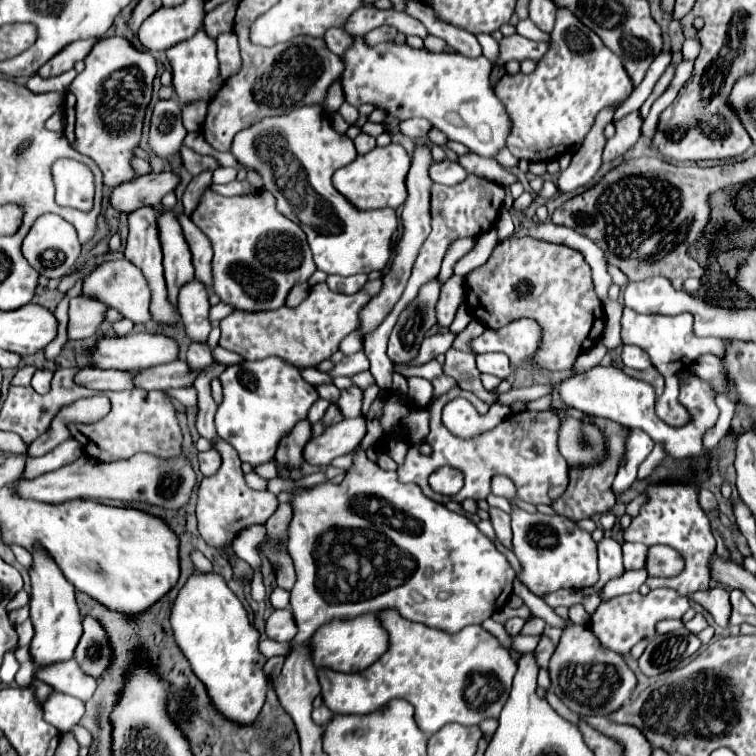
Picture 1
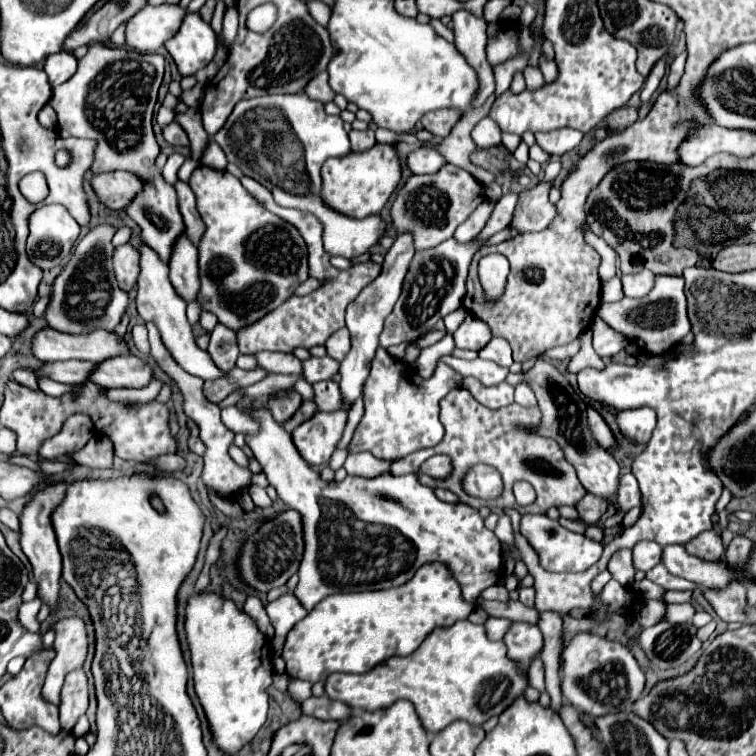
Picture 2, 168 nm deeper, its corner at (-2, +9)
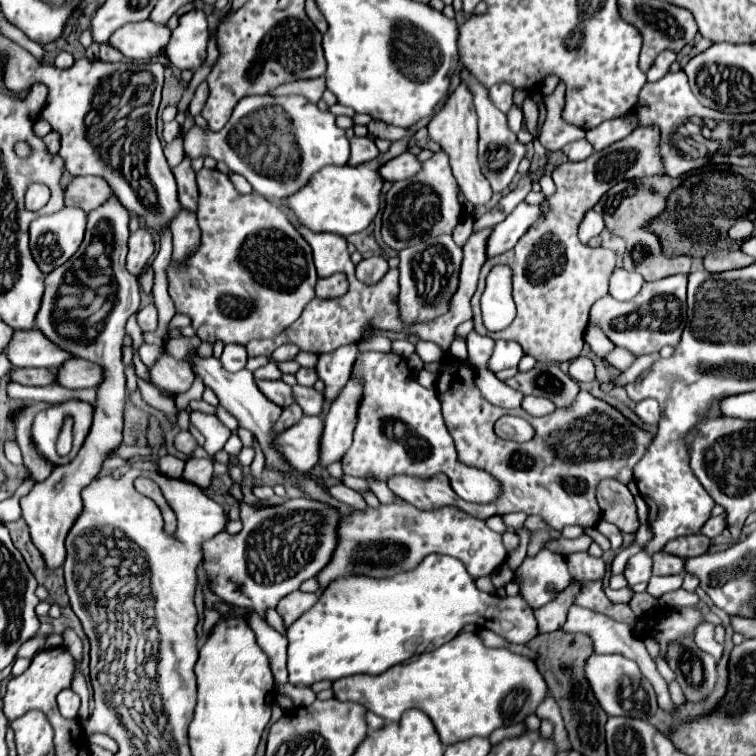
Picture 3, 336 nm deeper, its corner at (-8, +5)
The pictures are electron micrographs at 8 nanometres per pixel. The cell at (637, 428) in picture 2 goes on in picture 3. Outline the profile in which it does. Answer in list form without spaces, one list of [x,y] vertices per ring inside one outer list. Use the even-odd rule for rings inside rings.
[[[653,398],[637,402],[635,412],[637,412],[637,414],[639,414],[639,418],[643,418],[647,424],[657,424],[657,422],[659,422],[659,418],[661,418],[659,404],[657,404],[657,400],[653,400]]]

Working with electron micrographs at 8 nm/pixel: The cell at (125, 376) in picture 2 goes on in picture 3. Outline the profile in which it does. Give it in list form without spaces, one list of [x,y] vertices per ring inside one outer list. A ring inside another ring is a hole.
[[[71,358],[65,360],[65,364],[61,364],[57,370],[57,384],[65,388],[97,388],[101,376],[103,370],[97,364],[81,358]]]

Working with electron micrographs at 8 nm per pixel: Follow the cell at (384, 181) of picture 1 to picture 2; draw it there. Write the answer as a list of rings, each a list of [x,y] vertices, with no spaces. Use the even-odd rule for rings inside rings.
[[[375,144],[365,152],[349,152],[341,158],[329,158],[323,166],[323,200],[337,212],[347,216],[365,218],[381,212],[391,194],[401,184],[401,160],[399,152],[391,144]]]

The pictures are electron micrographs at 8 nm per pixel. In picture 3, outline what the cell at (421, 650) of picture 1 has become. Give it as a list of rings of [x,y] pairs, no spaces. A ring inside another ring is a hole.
[[[463,632],[457,638],[453,638],[451,642],[443,644],[441,648],[437,648],[433,652],[425,652],[409,662],[391,666],[383,674],[377,674],[377,676],[355,674],[355,676],[335,680],[333,692],[335,692],[337,700],[363,704],[367,710],[375,712],[377,716],[385,718],[387,722],[397,722],[405,710],[417,708],[433,720],[437,734],[441,736],[441,742],[445,746],[473,738],[473,736],[489,738],[489,734],[495,728],[525,722],[525,718],[529,714],[535,714],[537,704],[541,704],[541,700],[545,700],[545,696],[547,696],[545,680],[531,658],[513,654],[507,648],[487,648],[475,632]]]

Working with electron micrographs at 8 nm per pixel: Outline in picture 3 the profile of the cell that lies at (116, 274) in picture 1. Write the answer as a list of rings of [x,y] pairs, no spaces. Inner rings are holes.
[[[139,228],[137,232],[131,232],[129,236],[129,254],[127,254],[127,270],[135,276],[141,274],[141,270],[145,268],[145,264],[149,262],[149,258],[155,252],[153,246],[153,236],[147,228]]]

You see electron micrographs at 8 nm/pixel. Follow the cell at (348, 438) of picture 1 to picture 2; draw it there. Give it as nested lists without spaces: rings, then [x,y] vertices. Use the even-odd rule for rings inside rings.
[[[317,412],[311,420],[293,430],[293,442],[305,462],[311,466],[327,466],[345,426],[347,412]]]

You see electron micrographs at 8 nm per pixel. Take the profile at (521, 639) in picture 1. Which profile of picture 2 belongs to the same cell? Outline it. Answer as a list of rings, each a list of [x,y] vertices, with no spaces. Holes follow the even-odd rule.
[[[489,618],[485,622],[485,628],[487,628],[487,636],[491,640],[503,640],[503,636],[507,634],[507,628],[511,628],[511,620],[507,618]]]

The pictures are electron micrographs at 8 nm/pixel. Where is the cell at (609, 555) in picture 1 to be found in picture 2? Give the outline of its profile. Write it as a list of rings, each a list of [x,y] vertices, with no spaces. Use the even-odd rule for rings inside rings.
[[[619,548],[611,556],[611,562],[607,564],[607,570],[623,586],[627,586],[627,588],[633,586],[633,582],[635,582],[635,568],[633,568],[633,562],[631,562],[631,550]]]

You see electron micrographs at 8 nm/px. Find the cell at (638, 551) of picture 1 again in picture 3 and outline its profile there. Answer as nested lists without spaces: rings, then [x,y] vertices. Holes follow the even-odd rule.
[[[667,552],[653,554],[653,574],[669,576],[669,574],[683,574],[683,570],[685,570],[685,560],[681,560],[679,556]]]

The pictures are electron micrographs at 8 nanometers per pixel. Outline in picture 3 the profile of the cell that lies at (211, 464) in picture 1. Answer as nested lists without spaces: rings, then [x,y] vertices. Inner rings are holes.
[[[179,432],[179,434],[175,436],[175,440],[173,440],[173,446],[175,446],[179,452],[183,452],[185,456],[191,456],[193,450],[197,448],[197,444],[195,444],[195,440],[193,440],[193,436],[191,436],[189,432]]]

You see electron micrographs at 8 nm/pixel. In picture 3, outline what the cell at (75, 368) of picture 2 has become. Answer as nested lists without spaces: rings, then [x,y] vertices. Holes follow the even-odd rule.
[[[13,368],[9,376],[11,376],[11,382],[23,384],[23,386],[47,386],[55,382],[55,372],[47,368]]]

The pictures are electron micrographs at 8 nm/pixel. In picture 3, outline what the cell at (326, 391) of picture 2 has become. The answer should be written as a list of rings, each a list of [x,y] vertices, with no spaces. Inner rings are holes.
[[[293,386],[293,400],[301,406],[303,414],[307,416],[319,416],[323,406],[323,394],[305,386]]]

